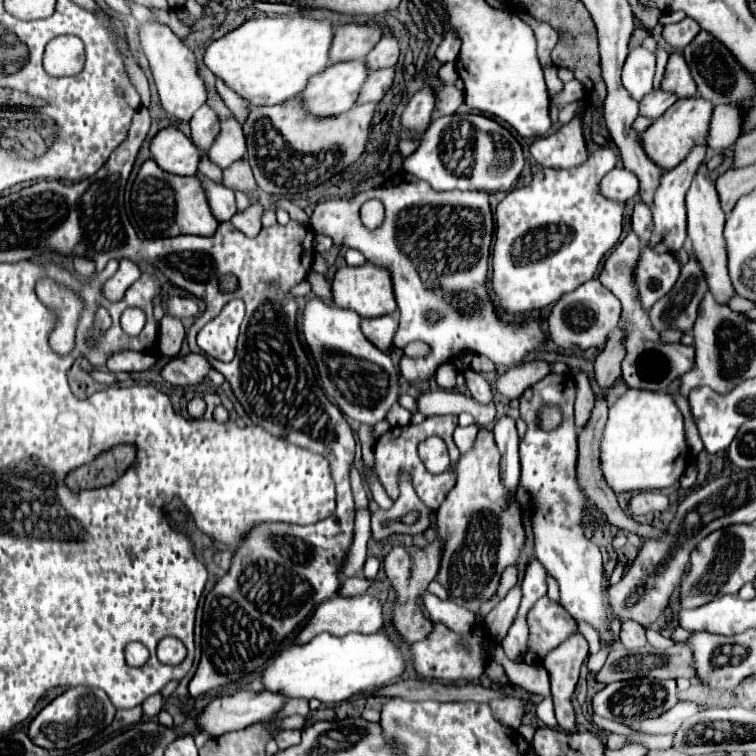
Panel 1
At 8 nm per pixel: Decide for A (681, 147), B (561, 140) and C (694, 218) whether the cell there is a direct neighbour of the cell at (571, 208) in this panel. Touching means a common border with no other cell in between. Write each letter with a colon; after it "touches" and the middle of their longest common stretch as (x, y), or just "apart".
A: apart
B: touches (564, 168)
C: apart

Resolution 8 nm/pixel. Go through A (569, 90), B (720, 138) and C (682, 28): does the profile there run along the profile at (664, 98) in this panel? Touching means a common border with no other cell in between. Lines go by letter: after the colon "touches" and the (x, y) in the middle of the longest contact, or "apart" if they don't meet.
A: apart
B: apart
C: apart

